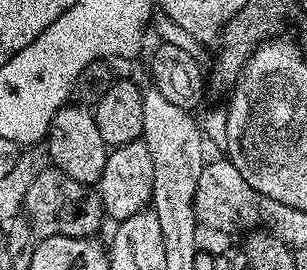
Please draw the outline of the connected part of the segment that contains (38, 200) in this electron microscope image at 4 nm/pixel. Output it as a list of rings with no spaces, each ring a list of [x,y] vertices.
[[[48,166],[28,188],[23,204],[24,214],[37,239],[50,237],[95,237],[104,221],[102,197],[91,185],[76,182],[58,168]]]

